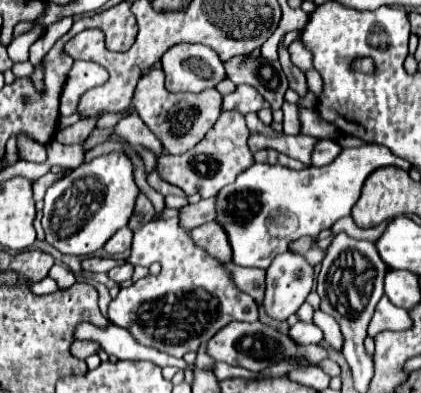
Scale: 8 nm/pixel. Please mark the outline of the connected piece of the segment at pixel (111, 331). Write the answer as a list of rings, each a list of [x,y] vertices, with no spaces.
[[[78,324],[74,336],[76,336],[76,340],[98,342],[100,348],[106,350],[110,356],[114,354],[122,360],[124,358],[140,358],[140,360],[150,360],[161,368],[172,366],[183,371],[187,368],[191,371],[194,370],[194,366],[187,364],[183,358],[174,358],[156,350],[156,348],[148,348],[148,346],[138,344],[126,328],[118,328],[114,324],[108,324],[106,328],[98,328],[94,324]]]

